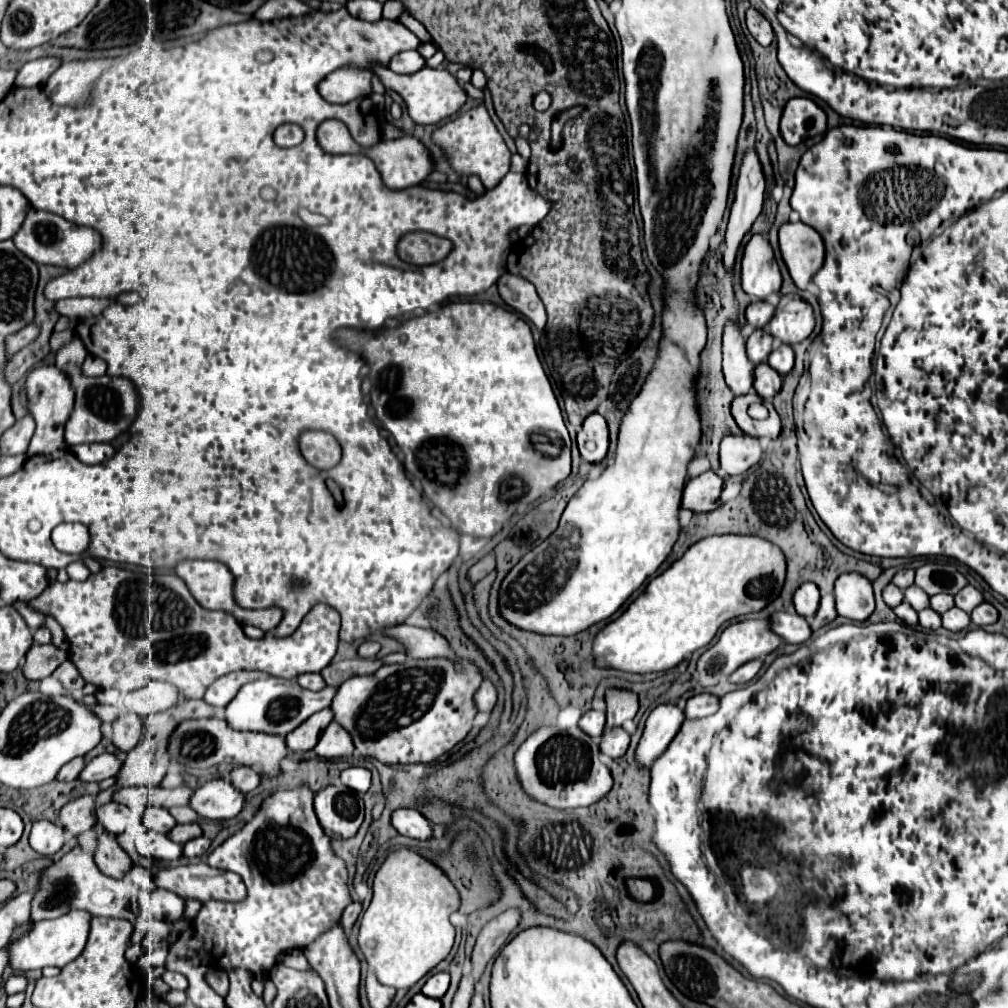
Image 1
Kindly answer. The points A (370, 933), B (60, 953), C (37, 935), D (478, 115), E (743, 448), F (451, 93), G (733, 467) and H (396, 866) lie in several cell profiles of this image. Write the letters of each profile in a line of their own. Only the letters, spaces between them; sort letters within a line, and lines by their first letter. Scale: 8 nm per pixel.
A H
B C
D
E G
F

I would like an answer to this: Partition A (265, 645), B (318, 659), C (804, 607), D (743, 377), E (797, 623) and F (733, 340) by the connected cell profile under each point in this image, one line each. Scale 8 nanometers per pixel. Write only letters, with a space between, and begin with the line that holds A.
A B
C
D F
E

